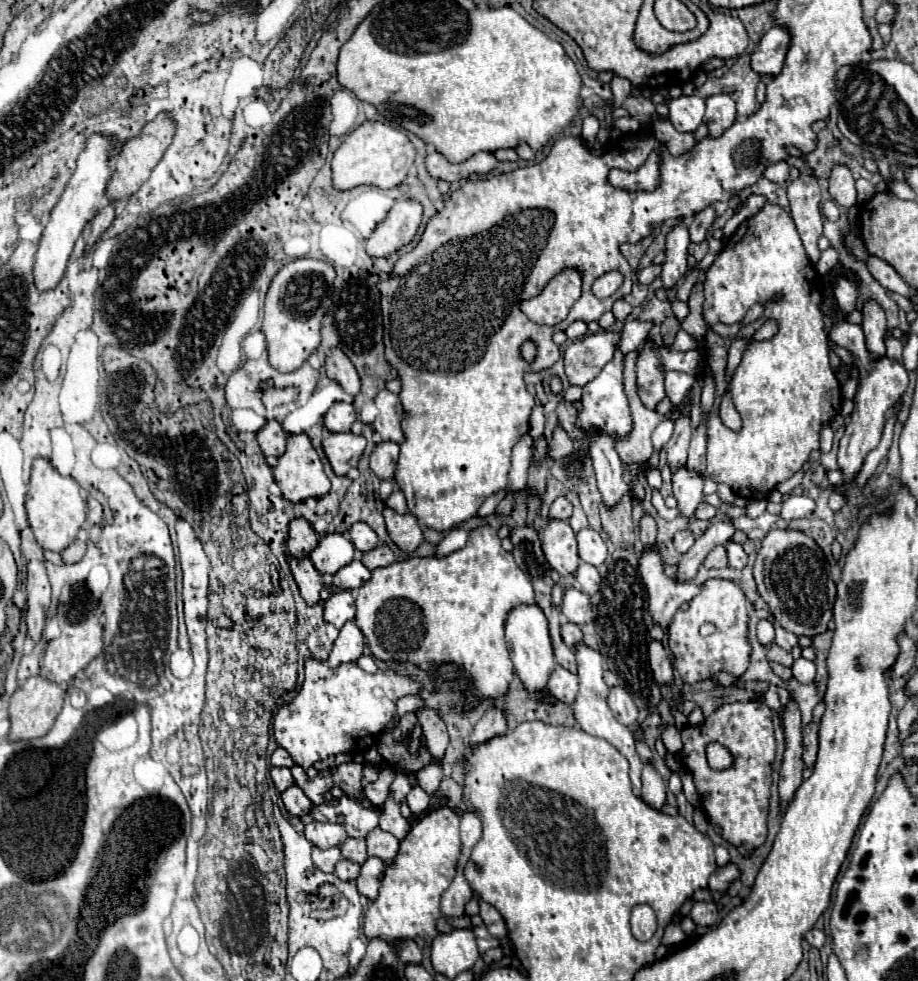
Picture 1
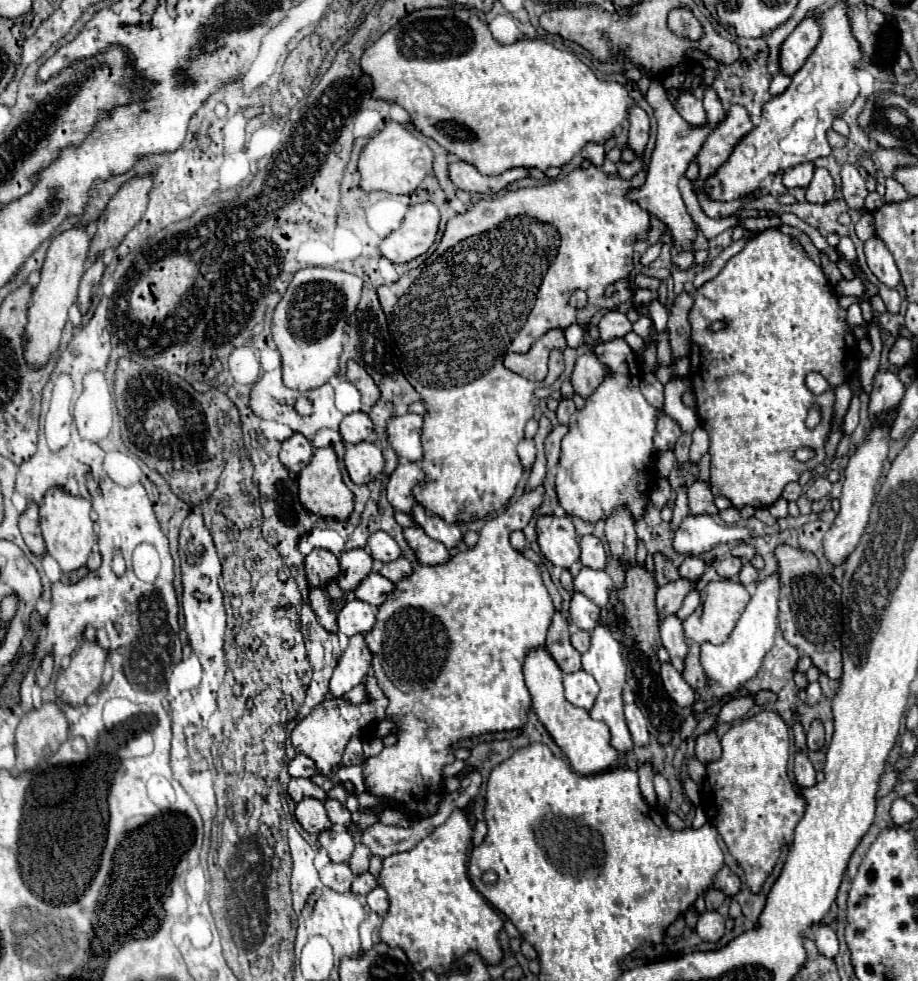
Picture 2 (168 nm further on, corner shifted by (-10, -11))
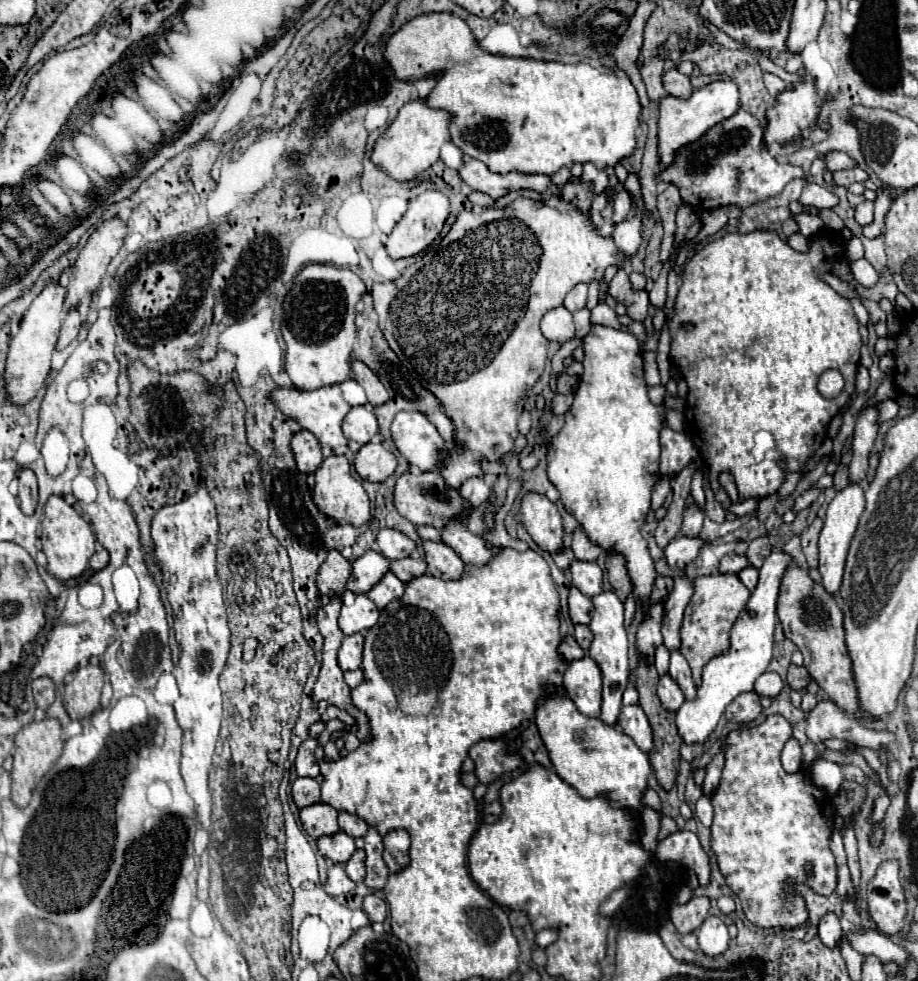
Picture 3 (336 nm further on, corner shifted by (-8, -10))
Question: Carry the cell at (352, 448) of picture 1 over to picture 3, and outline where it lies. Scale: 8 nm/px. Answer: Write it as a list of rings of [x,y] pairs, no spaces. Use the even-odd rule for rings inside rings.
[[[366,443],[354,459],[356,473],[366,481],[384,481],[396,469],[396,457],[382,443]]]

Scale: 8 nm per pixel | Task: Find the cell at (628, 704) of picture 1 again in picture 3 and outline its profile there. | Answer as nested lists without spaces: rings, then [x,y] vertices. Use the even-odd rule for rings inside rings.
[[[628,705],[622,707],[618,717],[618,727],[644,751],[648,753],[652,749],[652,731],[648,725],[648,719],[640,705]]]

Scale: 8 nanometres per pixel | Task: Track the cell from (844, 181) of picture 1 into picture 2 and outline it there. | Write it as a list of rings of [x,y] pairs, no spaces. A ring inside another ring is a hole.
[[[844,164],[842,168],[842,192],[844,192],[844,200],[848,202],[850,208],[862,208],[864,206],[864,198],[868,194],[864,178],[860,176],[858,168],[852,164]]]

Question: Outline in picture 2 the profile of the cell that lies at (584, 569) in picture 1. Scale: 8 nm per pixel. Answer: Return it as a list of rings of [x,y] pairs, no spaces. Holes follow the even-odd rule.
[[[582,568],[574,578],[574,588],[584,596],[588,596],[590,600],[594,600],[600,608],[606,608],[612,590],[612,580],[604,570]]]

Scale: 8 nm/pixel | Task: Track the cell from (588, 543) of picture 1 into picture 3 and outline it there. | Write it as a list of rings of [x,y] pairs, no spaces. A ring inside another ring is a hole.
[[[578,527],[572,533],[572,551],[574,551],[576,559],[580,559],[580,561],[596,561],[602,549],[588,539],[588,535],[584,533],[582,527]]]

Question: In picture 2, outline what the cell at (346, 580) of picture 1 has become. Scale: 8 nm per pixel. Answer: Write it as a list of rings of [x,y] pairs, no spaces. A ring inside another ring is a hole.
[[[370,574],[364,582],[360,582],[354,594],[358,600],[364,600],[372,606],[380,606],[392,590],[394,590],[394,584],[388,578],[384,578],[382,574]]]

